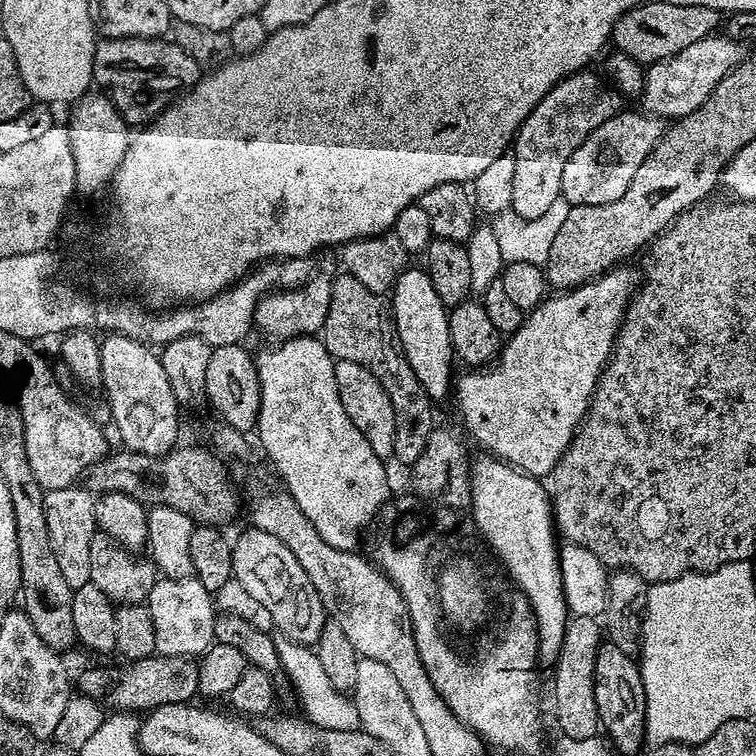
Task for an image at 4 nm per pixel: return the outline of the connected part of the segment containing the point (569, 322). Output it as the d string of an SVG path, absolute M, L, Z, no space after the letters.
M617 266L579 288L564 290L556 297L545 299L539 308L527 313L520 329L507 337L491 370L468 370L461 380L459 377L455 381L454 400L456 396L456 408L464 419L464 428L484 447L481 449L485 453L505 460L530 476L544 478L552 473L588 415L596 383L604 373L604 365L612 359L616 333L637 291L637 269L635 272L624 267L628 266Z

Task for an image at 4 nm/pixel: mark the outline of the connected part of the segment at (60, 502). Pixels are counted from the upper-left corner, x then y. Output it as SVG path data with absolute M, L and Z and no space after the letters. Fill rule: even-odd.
M84 486L66 489L50 489L44 493L46 530L50 530L50 546L54 546L54 558L58 558L67 584L74 590L92 582L90 578L90 538L96 533L96 496Z

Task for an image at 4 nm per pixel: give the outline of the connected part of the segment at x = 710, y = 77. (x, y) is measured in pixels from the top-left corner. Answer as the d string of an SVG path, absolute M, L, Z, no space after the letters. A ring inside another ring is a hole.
M713 34L702 38L702 42L693 42L691 46L686 46L686 50L674 54L668 60L657 60L647 69L644 78L643 111L661 118L679 118L698 110L698 106L702 106L702 102L710 98L718 82L722 82L722 78L730 74L732 68L737 68L743 62L746 55L744 48L745 45L741 41L734 40L727 34Z

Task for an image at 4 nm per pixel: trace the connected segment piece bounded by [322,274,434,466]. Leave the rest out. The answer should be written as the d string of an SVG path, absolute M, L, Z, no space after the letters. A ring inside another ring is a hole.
M347 274L337 275L332 282L330 294L330 314L322 329L322 339L333 360L358 362L386 390L390 406L394 406L394 450L392 456L398 463L411 466L418 454L426 450L434 421L432 408L434 401L422 390L422 382L410 370L410 362L400 349L400 339L396 336L396 325L385 297L378 292L366 290L358 278Z

